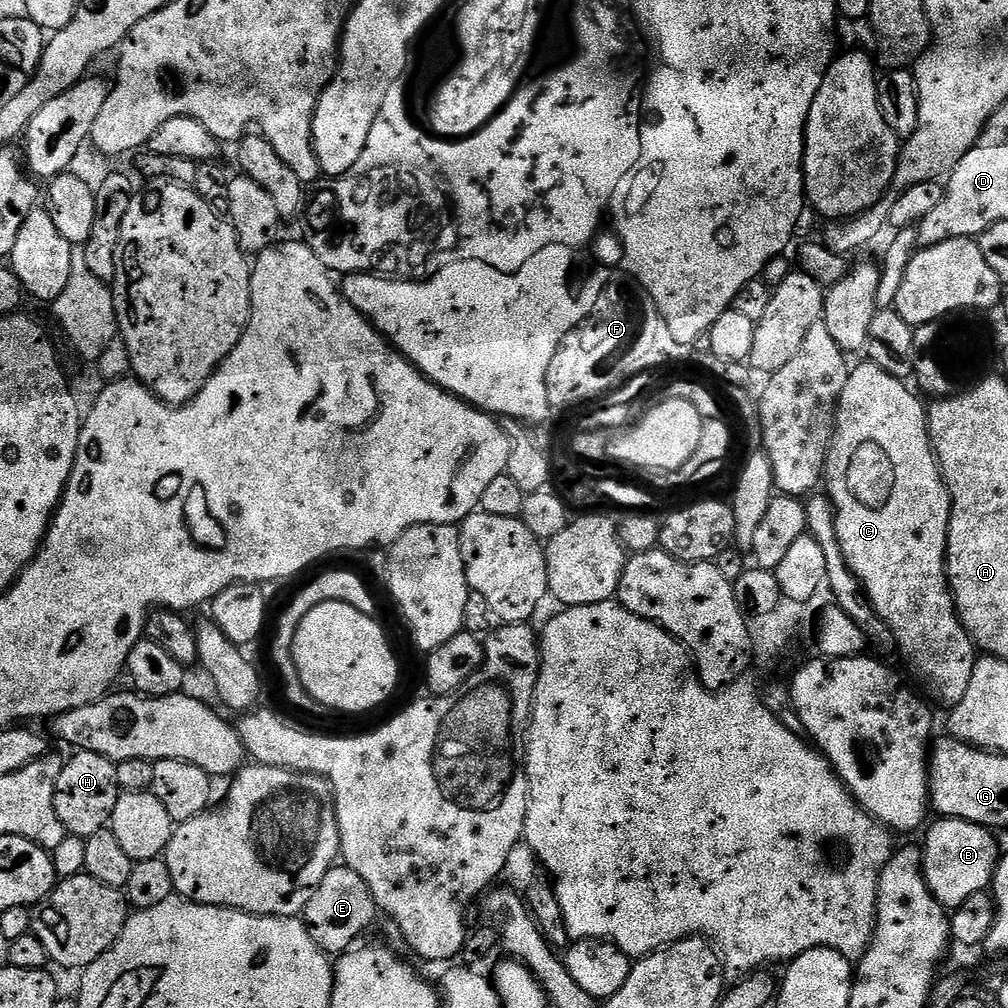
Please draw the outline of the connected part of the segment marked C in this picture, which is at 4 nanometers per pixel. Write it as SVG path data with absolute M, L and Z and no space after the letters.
M863 362L851 369L848 381L840 395L840 404L836 407L836 431L832 434L832 444L828 447L828 461L824 464L823 479L826 481L826 495L836 510L836 529L838 542L842 546L842 554L850 566L850 570L858 577L864 587L864 593L874 606L874 610L886 622L892 631L895 647L904 651L904 660L924 680L929 680L928 688L945 706L962 702L962 694L966 694L966 686L970 686L970 674L974 674L974 666L978 659L978 649L971 636L962 626L960 616L956 613L956 603L952 600L952 589L948 587L948 523L952 513L952 499L944 478L940 475L940 465L936 462L936 453L932 450L932 440L928 437L928 414L925 405L907 387L905 381L886 374L878 365Z

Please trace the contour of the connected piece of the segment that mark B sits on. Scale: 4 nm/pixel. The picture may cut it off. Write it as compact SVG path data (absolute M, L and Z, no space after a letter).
M943 817L934 821L921 849L921 872L928 889L948 910L960 908L966 898L991 887L1000 850L991 829L962 819Z

